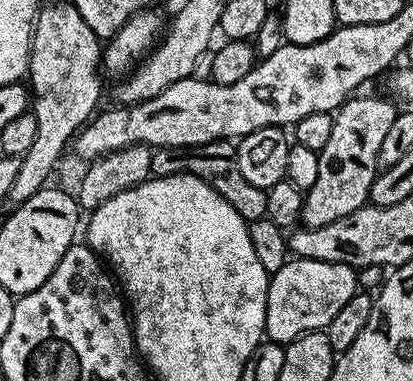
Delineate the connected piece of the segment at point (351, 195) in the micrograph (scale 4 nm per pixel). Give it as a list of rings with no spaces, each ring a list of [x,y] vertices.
[[[386,95],[358,96],[344,100],[334,113],[329,142],[319,152],[317,182],[306,189],[303,198],[302,227],[329,226],[329,222],[337,222],[337,218],[345,218],[345,214],[353,214],[368,203],[379,168],[381,141],[393,126],[397,104]]]

